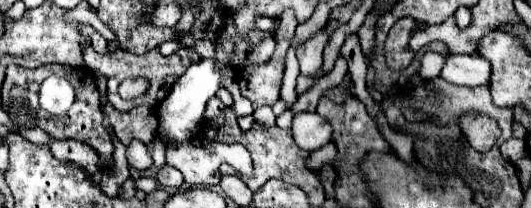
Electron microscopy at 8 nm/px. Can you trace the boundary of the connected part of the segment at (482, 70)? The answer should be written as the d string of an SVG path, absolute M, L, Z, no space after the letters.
M481 54L469 56L447 56L447 62L441 70L443 78L459 86L481 86L491 80L491 64Z

